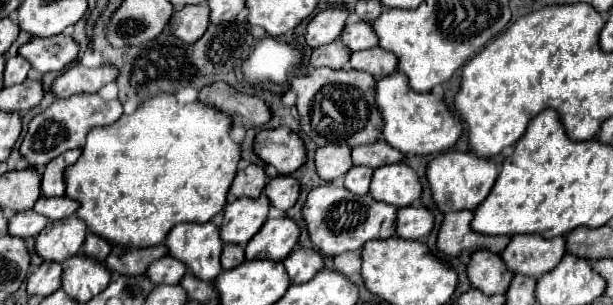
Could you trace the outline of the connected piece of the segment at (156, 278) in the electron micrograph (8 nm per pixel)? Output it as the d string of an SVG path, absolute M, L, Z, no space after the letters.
M170 255L154 261L146 271L150 281L154 281L154 285L162 285L162 283L178 285L180 279L184 277L184 273L186 273L186 265L182 265L182 261L170 257Z

